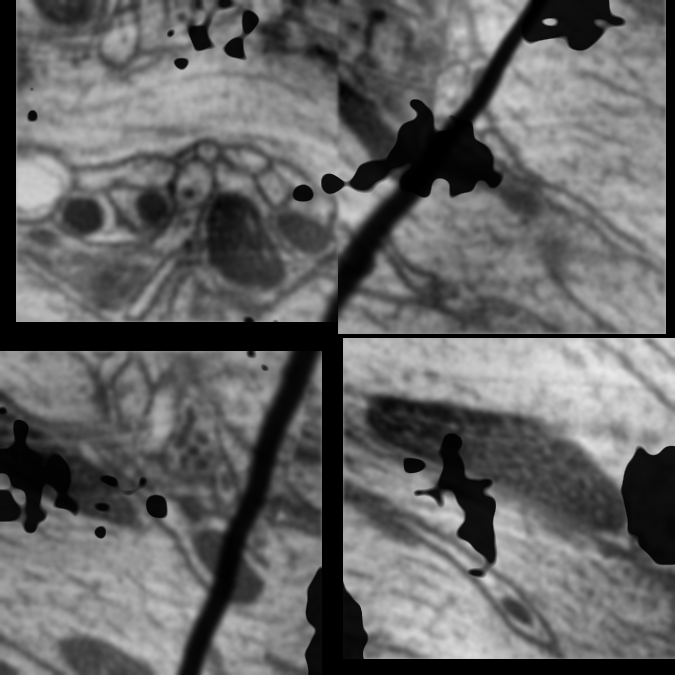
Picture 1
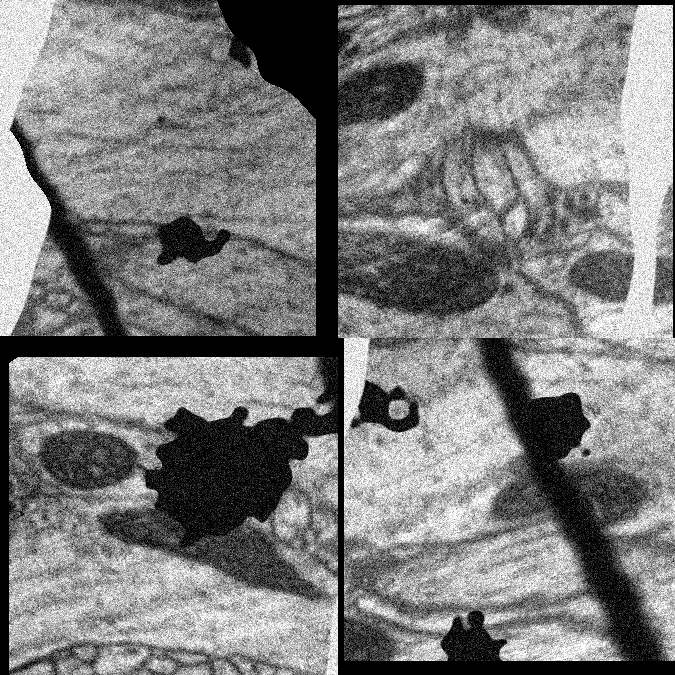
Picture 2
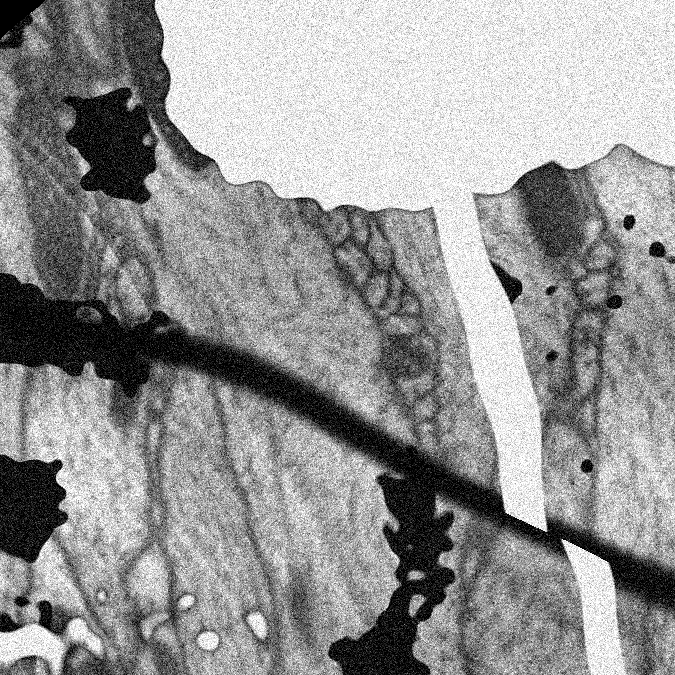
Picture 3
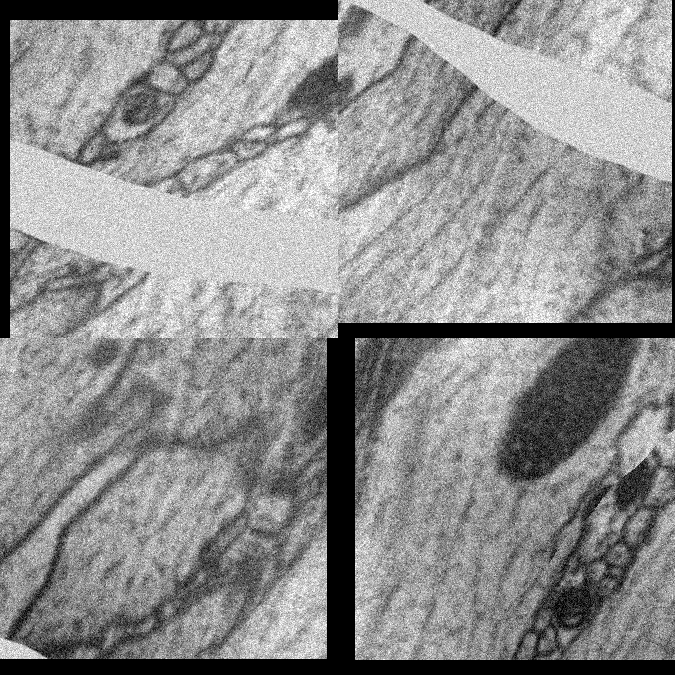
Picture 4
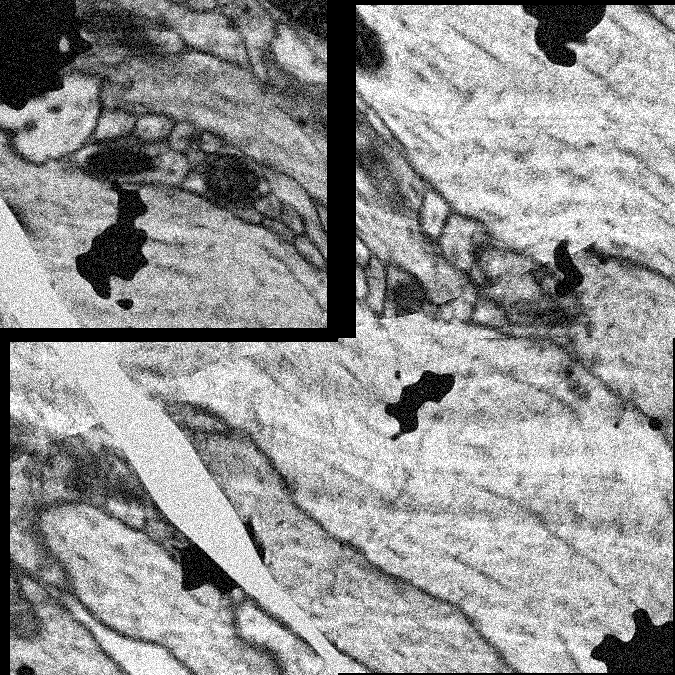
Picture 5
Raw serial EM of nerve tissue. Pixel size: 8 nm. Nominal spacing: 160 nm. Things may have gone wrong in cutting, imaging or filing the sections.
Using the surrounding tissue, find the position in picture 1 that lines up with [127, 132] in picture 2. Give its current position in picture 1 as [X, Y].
[570, 101]

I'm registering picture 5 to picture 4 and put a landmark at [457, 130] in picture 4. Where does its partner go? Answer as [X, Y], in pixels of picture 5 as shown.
[435, 577]

